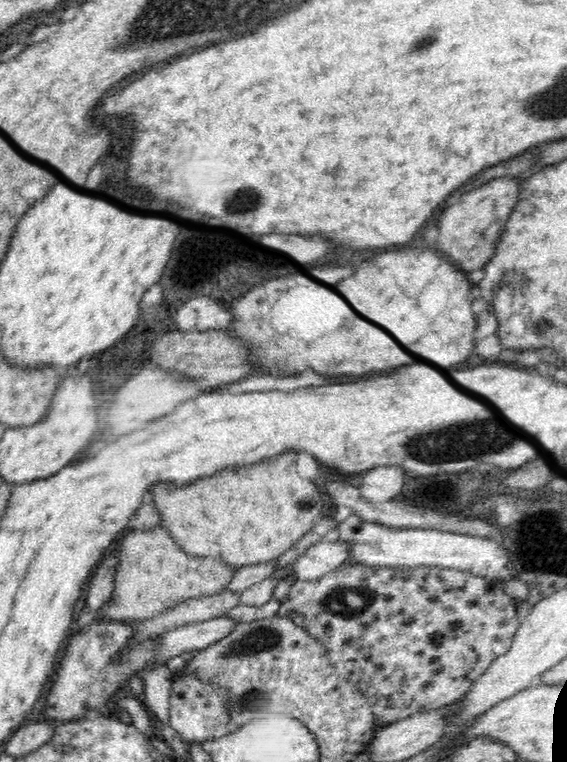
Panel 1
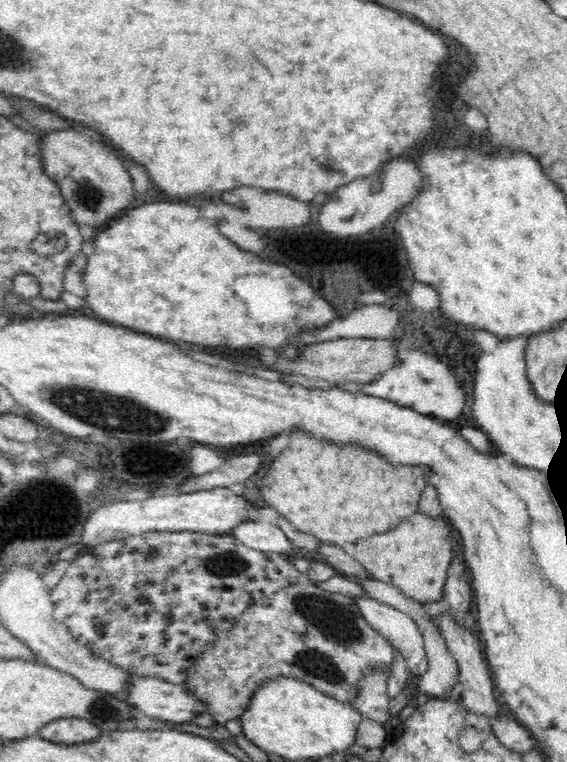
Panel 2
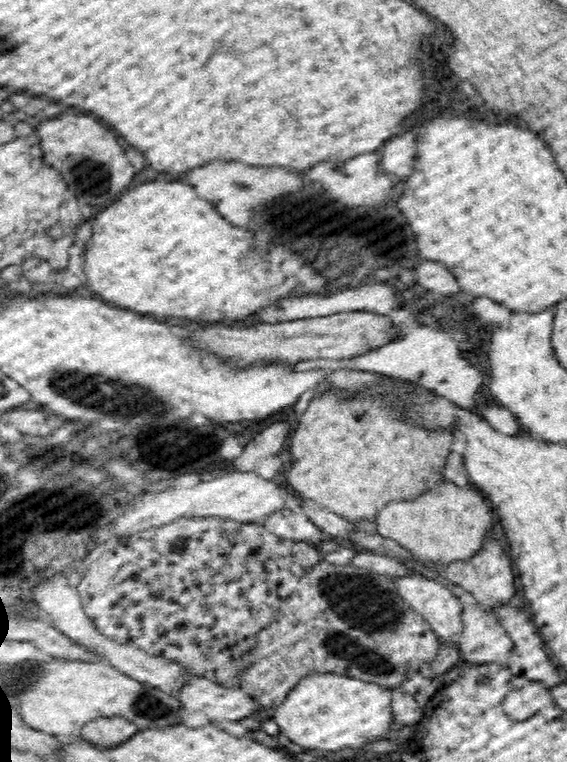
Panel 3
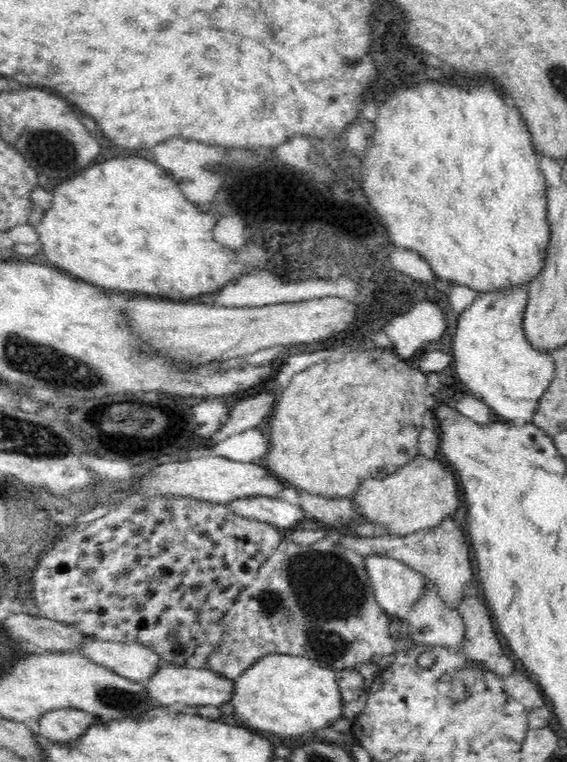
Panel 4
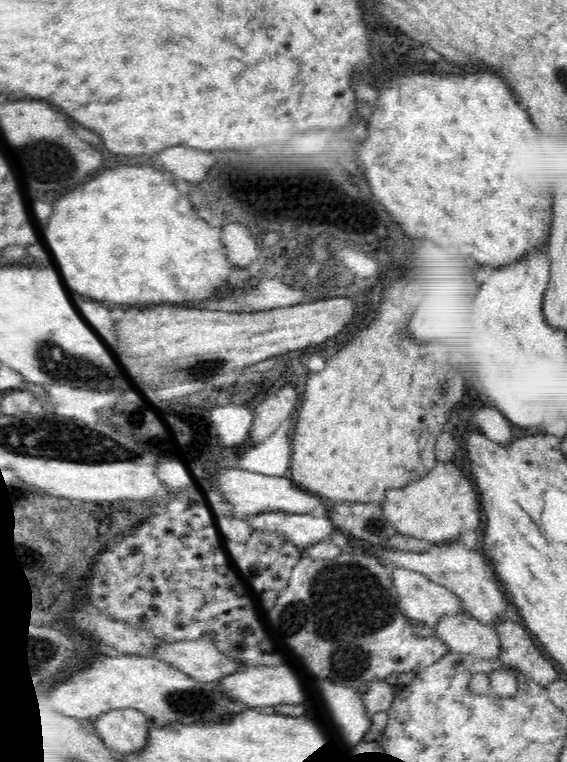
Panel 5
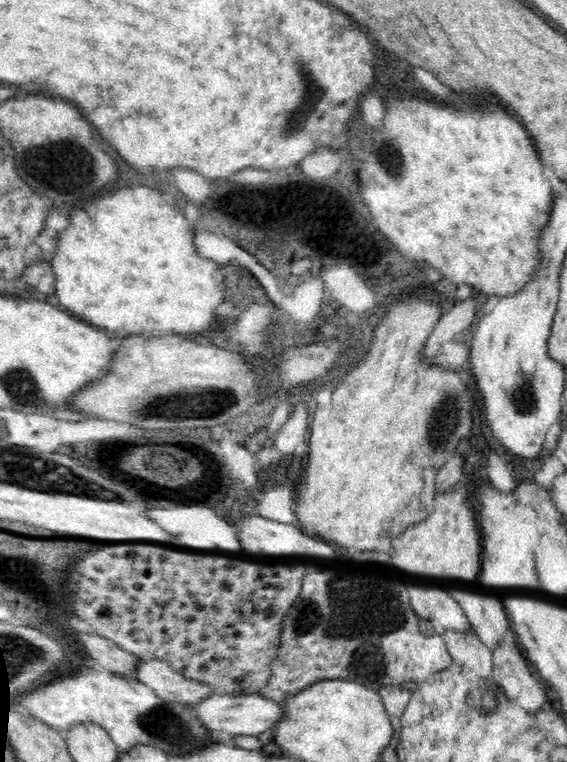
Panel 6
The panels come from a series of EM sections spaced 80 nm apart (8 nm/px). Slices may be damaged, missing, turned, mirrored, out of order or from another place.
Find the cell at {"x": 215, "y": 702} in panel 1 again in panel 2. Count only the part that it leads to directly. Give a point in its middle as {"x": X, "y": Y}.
{"x": 371, "y": 701}

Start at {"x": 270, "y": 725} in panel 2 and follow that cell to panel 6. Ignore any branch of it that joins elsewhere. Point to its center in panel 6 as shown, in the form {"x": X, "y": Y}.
{"x": 343, "y": 726}

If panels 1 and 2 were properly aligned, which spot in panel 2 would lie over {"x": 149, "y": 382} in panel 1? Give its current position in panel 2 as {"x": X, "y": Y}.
{"x": 427, "y": 380}

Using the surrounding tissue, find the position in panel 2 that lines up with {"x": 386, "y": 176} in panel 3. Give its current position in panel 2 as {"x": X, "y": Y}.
{"x": 377, "y": 194}

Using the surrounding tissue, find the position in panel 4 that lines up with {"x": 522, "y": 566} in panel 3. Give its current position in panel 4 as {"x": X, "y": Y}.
{"x": 476, "y": 542}

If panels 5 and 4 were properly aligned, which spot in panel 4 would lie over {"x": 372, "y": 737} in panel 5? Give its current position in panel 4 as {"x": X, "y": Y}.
{"x": 351, "y": 722}

